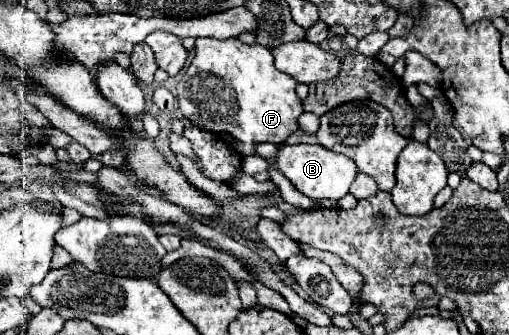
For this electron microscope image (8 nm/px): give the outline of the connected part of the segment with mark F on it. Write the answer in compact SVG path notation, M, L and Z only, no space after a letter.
M196 39L194 59L176 91L180 111L192 125L230 133L236 139L236 151L244 157L254 155L258 143L286 143L298 131L298 117L304 113L296 95L296 81L274 67L270 49L244 45L240 39Z

